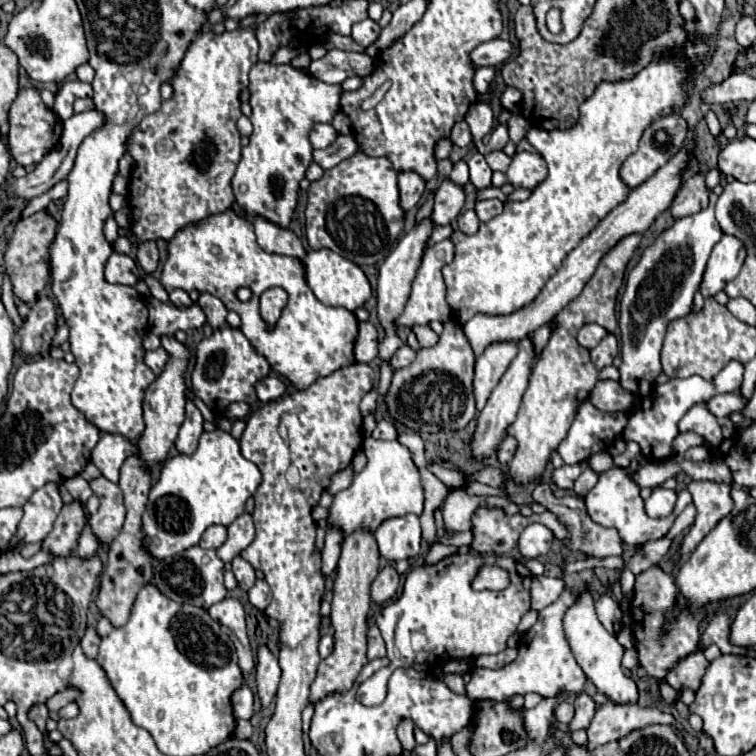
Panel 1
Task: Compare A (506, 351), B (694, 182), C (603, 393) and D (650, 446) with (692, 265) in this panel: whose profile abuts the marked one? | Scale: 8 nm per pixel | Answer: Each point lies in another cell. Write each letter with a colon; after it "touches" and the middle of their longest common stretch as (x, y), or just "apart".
A: apart
B: touches (693, 214)
C: touches (628, 390)
D: touches (649, 393)

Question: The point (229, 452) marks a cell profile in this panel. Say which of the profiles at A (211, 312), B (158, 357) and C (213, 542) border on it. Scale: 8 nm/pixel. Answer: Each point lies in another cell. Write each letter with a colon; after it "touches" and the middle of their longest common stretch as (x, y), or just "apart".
A: apart
B: apart
C: touches (210, 526)

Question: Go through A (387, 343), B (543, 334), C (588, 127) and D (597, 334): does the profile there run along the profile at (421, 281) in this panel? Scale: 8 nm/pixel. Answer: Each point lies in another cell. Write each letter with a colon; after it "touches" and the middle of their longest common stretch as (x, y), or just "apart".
A: touches (410, 289)
B: apart
C: touches (445, 289)
D: apart

